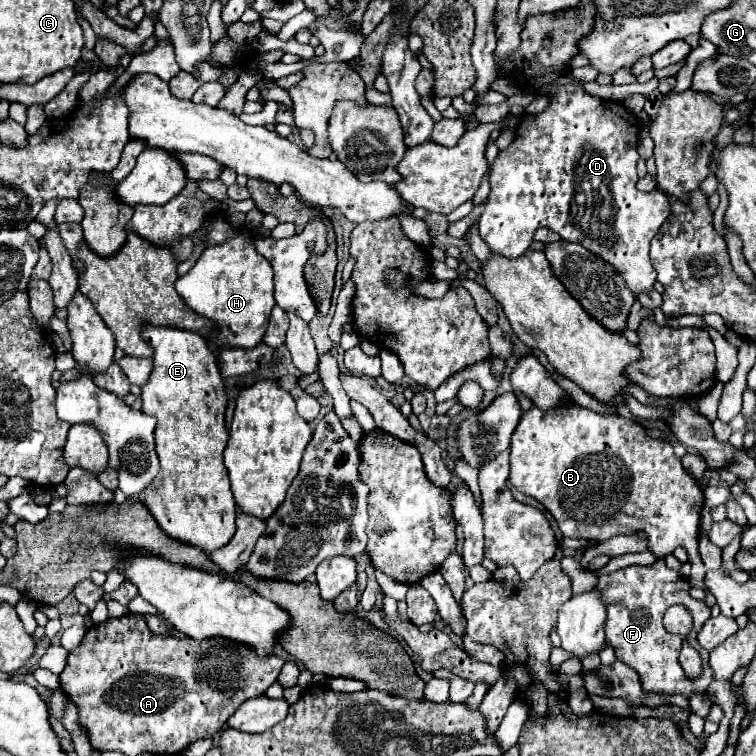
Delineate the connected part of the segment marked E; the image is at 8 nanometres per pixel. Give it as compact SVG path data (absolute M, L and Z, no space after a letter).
M144 325L140 337L154 349L152 363L154 369L148 377L148 381L142 385L142 411L146 415L152 415L158 419L154 441L156 441L156 453L160 457L160 473L152 481L144 493L140 493L140 501L148 505L150 513L156 517L158 525L174 539L182 543L190 543L194 547L204 549L206 553L216 551L232 539L236 525L236 503L230 491L228 473L224 467L224 449L228 441L228 431L224 427L224 411L226 411L226 393L220 369L216 365L216 353L204 341L202 335L176 329L176 327L156 327L156 325Z

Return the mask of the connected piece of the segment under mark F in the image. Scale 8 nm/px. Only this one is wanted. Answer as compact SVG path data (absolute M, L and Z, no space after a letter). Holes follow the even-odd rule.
M658 559L656 563L646 565L646 567L630 565L630 567L614 571L614 573L606 573L606 577L598 577L598 585L594 587L594 591L600 593L600 597L606 605L606 641L608 641L608 645L614 647L616 659L620 659L622 663L630 665L632 669L636 669L640 673L642 687L646 691L656 691L660 695L682 693L682 695L690 697L692 693L704 693L704 689L712 681L712 669L708 665L710 653L704 647L700 647L700 643L696 639L700 627L710 617L710 607L704 601L692 599L688 595L688 589L690 589L688 581L682 579L680 573L666 567L666 563L662 559ZM676 603L684 605L694 617L694 627L688 635L688 643L700 653L702 665L704 665L702 675L694 677L694 679L688 677L678 663L682 639L678 635L670 635L662 627L664 611Z

